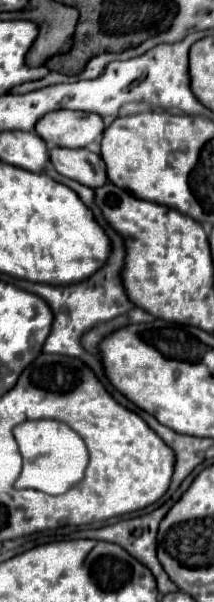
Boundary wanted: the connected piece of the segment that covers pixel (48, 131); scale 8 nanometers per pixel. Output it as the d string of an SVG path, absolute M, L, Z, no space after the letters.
M71 109L53 111L35 125L35 133L55 147L79 149L97 141L105 131L103 119L97 113L81 113Z

